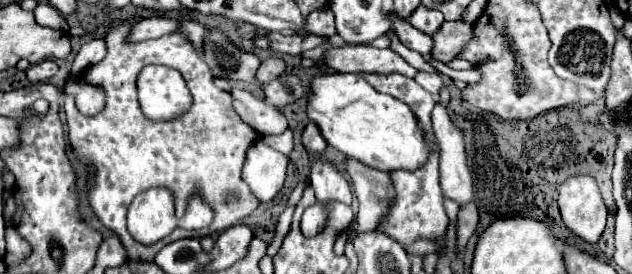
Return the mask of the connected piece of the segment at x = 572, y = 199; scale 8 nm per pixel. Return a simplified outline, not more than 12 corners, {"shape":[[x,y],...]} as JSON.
{"shape":[[589,175],[559,185],[567,229],[597,243],[607,219]]}

